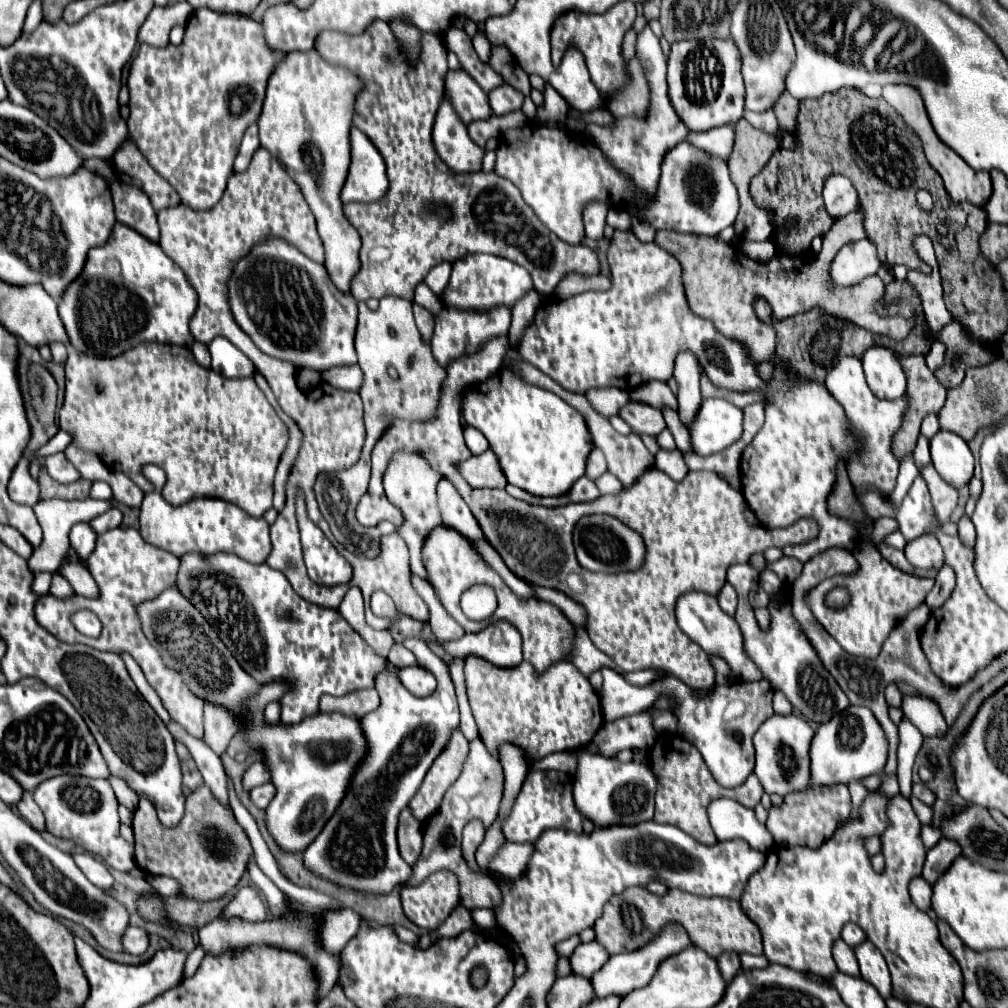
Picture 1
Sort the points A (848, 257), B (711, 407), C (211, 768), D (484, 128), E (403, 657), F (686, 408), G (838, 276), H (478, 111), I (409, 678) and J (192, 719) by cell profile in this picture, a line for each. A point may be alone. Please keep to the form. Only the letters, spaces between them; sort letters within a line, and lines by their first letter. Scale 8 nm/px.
A G
B
C
D
E
F
H
I
J

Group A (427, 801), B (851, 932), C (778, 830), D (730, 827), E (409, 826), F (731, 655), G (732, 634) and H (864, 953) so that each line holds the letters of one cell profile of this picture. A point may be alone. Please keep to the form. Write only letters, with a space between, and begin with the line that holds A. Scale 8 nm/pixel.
A
B
C
D
E
F G
H

